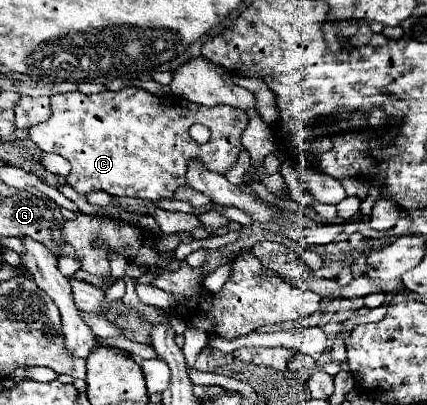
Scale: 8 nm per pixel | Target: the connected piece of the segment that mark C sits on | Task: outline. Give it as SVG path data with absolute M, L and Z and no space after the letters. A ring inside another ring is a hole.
M123 88L119 92L105 90L101 94L57 94L51 98L51 118L29 130L31 140L43 152L61 154L71 162L71 174L67 182L79 192L87 194L91 190L105 190L115 196L131 196L143 200L163 200L171 198L179 186L185 186L185 166L189 158L199 158L209 170L225 174L243 150L241 132L247 126L247 118L241 110L233 106L213 106L201 108L193 102L171 102L171 96L153 96L143 88ZM193 124L203 124L211 130L211 138L205 144L197 144L189 136Z

